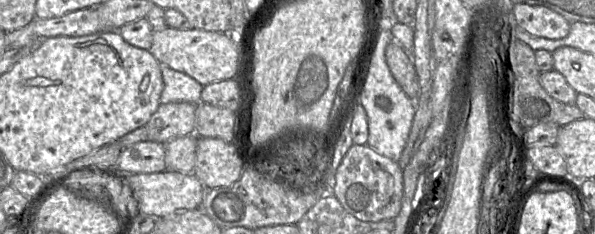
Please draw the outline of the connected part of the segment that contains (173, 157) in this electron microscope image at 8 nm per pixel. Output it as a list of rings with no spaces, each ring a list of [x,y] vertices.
[[[195,134],[171,139],[165,144],[166,170],[193,174],[196,163]]]

